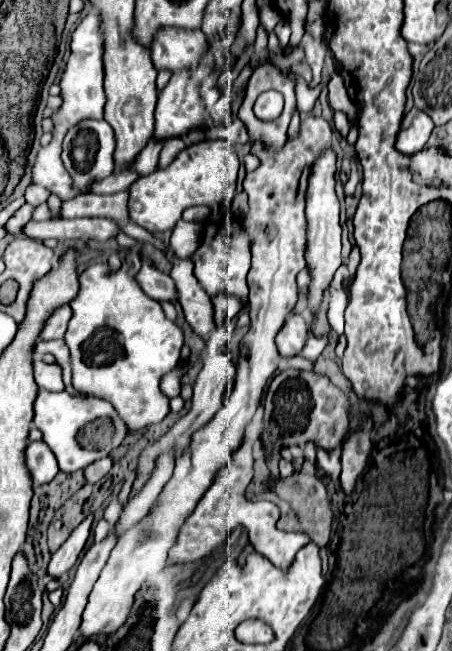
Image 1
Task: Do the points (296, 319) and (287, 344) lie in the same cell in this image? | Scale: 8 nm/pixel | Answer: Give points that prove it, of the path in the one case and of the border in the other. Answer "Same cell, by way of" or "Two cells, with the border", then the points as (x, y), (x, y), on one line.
Same cell, by way of (292, 331)

